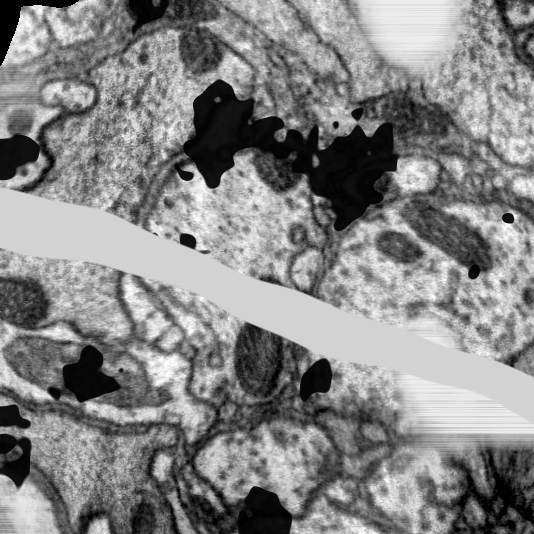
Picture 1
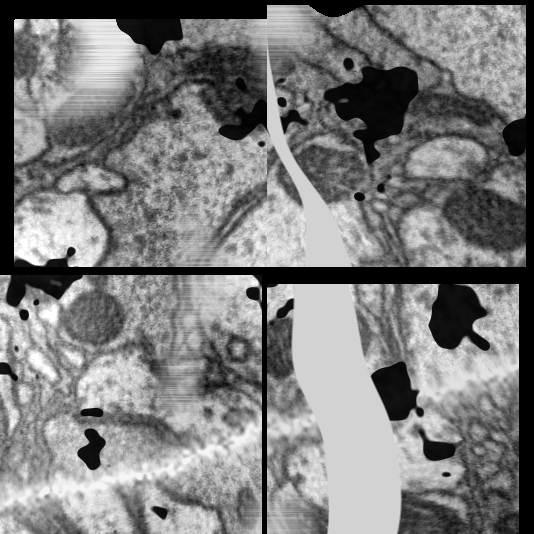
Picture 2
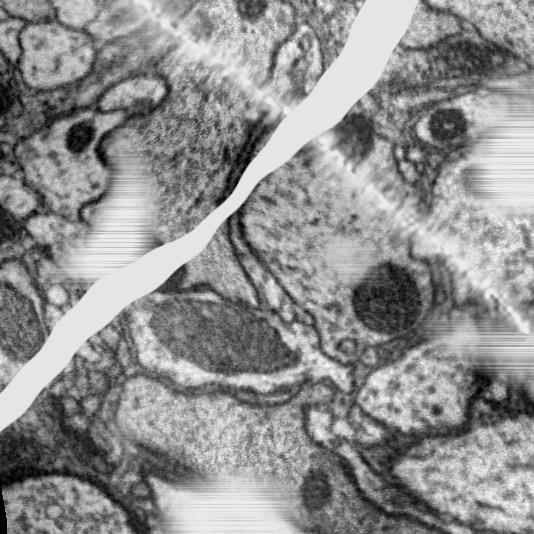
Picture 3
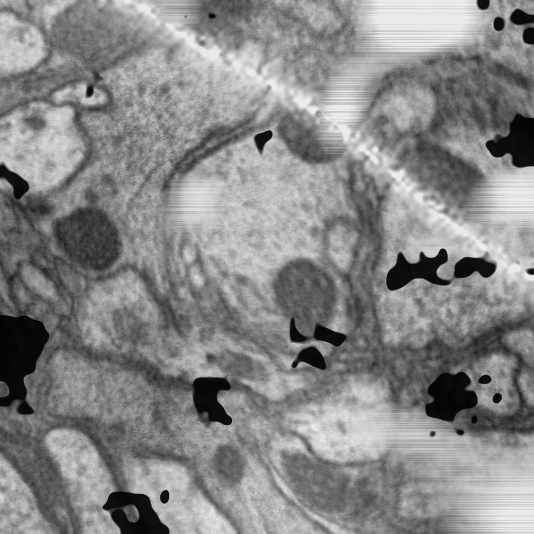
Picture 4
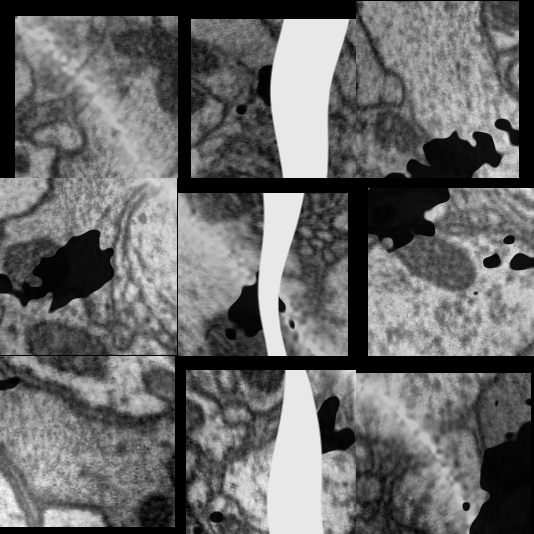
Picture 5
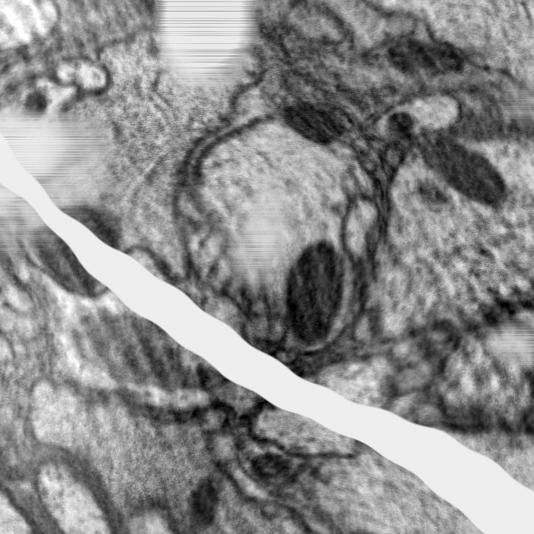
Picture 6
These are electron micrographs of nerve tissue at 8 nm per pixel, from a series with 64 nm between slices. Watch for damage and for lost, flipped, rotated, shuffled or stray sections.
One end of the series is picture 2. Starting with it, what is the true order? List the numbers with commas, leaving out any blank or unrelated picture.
2, 4, 5, 6, 1, 3

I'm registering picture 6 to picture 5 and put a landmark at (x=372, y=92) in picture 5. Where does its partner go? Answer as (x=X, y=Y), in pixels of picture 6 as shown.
(x=375, y=32)

